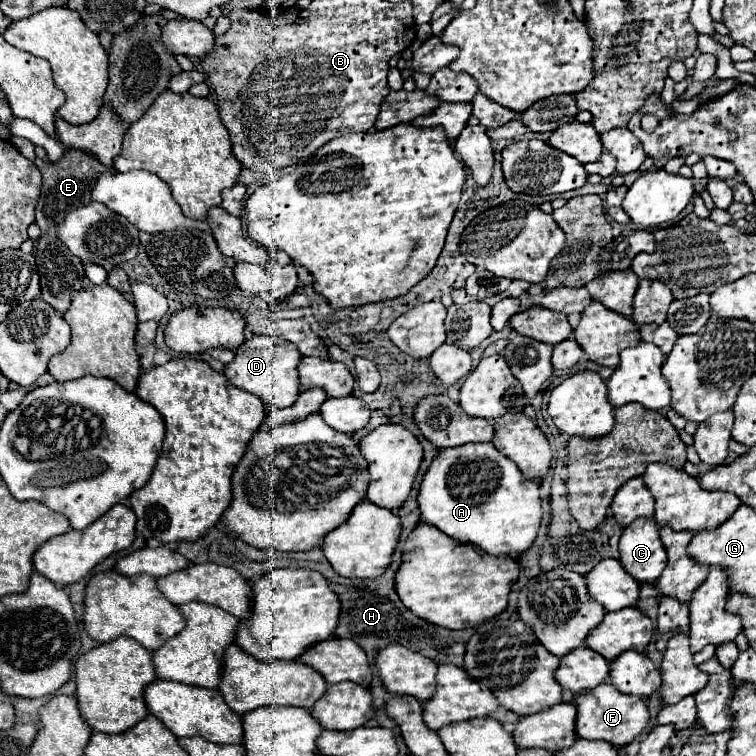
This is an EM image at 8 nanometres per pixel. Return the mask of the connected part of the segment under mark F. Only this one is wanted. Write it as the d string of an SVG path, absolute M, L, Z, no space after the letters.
M611 683L599 685L599 689L591 689L591 693L583 693L583 697L573 697L577 707L575 733L581 739L601 739L615 747L623 747L631 743L643 727L649 723L649 711L645 703L635 695L625 695L617 691Z

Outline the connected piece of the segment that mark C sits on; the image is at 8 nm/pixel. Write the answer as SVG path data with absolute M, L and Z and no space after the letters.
M641 517L623 529L619 553L623 569L639 583L655 583L667 563L667 555L659 539L659 527L653 519Z

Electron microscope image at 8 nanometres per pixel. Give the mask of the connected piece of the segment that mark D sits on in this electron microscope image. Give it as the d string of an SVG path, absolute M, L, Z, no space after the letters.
M253 335L235 351L235 359L225 367L225 375L231 385L257 395L267 407L275 409L291 407L299 395L299 379L297 379L299 361L301 353L293 343L277 337Z

